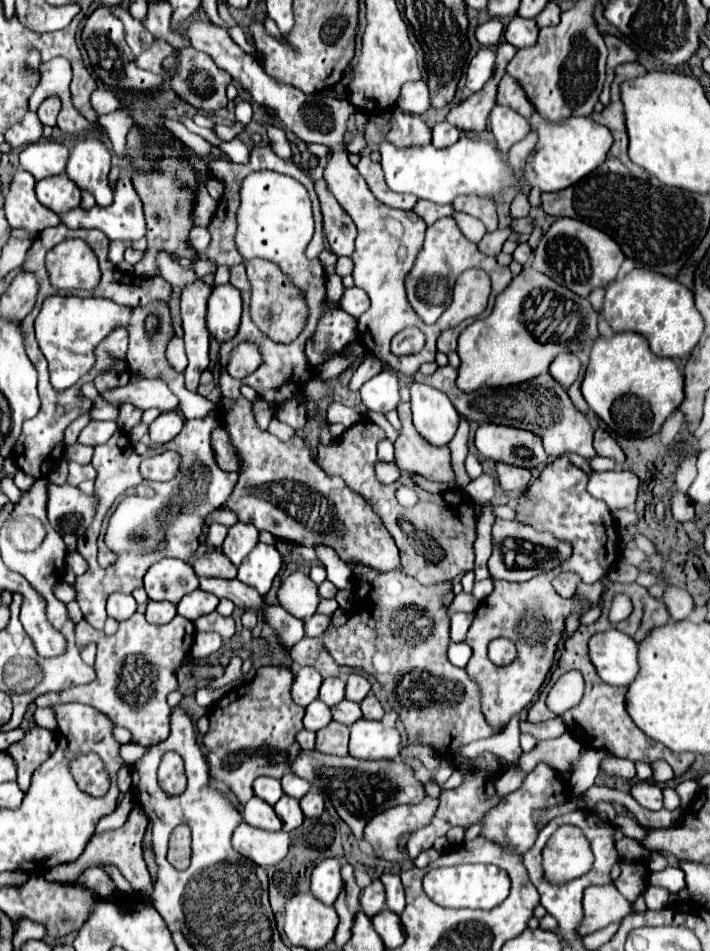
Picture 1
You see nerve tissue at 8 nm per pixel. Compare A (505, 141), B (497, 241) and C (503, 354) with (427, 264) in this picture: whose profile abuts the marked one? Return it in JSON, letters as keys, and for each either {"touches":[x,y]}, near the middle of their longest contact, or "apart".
{"A":"apart","B":{"touches":[482,252]},"C":{"touches":[506,286]}}

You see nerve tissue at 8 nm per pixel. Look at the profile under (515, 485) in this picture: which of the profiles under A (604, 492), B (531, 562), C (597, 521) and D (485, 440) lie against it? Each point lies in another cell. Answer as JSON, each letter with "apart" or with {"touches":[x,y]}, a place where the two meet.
{"A":"apart","B":"apart","C":{"touches":[527,494]},"D":{"touches":[513,465]}}

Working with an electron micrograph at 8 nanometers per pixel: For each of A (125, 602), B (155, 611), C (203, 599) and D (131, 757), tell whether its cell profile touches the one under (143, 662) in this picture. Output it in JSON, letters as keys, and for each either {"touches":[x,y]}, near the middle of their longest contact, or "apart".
{"A":{"touches":[129,617]},"B":{"touches":[157,624]},"C":{"touches":[185,617]},"D":{"touches":[139,744]}}

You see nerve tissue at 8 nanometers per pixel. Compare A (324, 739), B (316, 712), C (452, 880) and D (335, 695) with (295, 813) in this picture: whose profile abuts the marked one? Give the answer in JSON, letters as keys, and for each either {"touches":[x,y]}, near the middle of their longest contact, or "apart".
{"A":"apart","B":"apart","C":"apart","D":"apart"}

